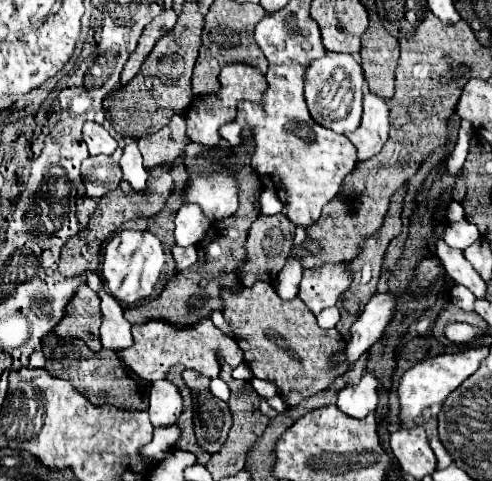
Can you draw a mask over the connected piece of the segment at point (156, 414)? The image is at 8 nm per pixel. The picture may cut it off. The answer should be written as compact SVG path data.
M155 381L149 391L149 409L147 409L153 427L171 425L181 413L181 395L177 387L167 381Z

